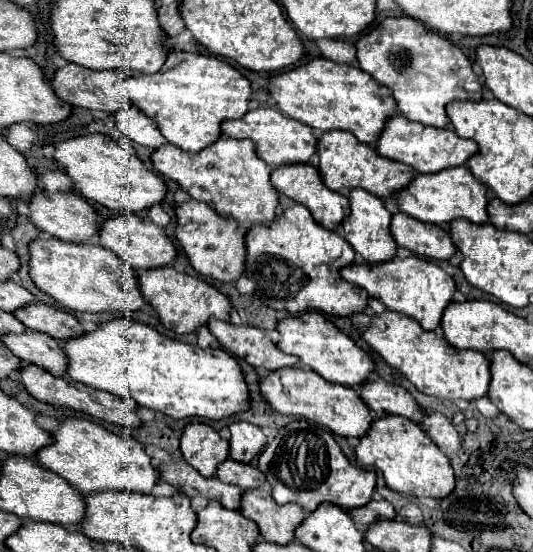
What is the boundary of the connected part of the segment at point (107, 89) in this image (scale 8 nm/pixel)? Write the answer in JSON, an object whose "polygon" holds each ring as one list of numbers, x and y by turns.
{"polygon":[[67,64,67,66,63,66,55,72,55,76,51,80,51,86,53,86,53,92,57,94,57,98,71,104,71,106,89,108,89,110,103,110,103,112,117,112,117,110,127,108,129,100,125,100,117,94,115,84,133,76,133,74,135,72,119,74,115,70,89,70,89,68,77,66,77,64]]}

